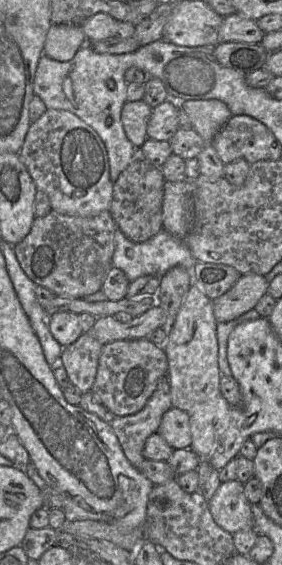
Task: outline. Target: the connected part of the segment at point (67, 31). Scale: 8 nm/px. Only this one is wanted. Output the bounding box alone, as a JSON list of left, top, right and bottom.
[43,24,86,62]

